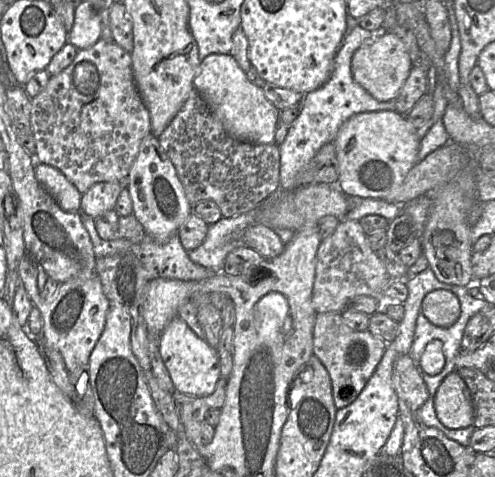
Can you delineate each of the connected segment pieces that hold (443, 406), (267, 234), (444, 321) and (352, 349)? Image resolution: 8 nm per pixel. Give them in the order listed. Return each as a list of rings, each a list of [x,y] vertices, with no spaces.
[[[456,371],[442,381],[434,407],[437,418],[447,428],[463,429],[474,424],[475,410],[470,391]]]
[[[262,223],[247,227],[243,234],[243,242],[268,260],[282,254],[286,245],[274,229]]]
[[[433,290],[423,298],[421,312],[432,324],[444,328],[450,327],[460,316],[460,302],[449,290]]]
[[[340,312],[317,313],[313,334],[313,354],[327,369],[338,409],[350,405],[359,396],[381,361],[387,343],[369,330],[356,331],[343,320]]]

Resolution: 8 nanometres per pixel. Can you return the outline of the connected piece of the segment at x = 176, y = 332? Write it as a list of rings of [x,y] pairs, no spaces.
[[[175,316],[160,336],[160,353],[177,392],[202,397],[211,395],[220,379],[218,351],[199,338],[188,324]]]

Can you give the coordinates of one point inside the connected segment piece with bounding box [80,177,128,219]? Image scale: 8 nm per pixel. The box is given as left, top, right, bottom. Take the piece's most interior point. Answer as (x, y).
(101, 197)

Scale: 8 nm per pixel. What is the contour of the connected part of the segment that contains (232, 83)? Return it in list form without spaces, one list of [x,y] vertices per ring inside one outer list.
[[[210,54],[203,59],[194,79],[194,87],[230,136],[255,144],[275,142],[280,110],[266,98],[263,88],[247,78],[247,73],[232,54]]]

